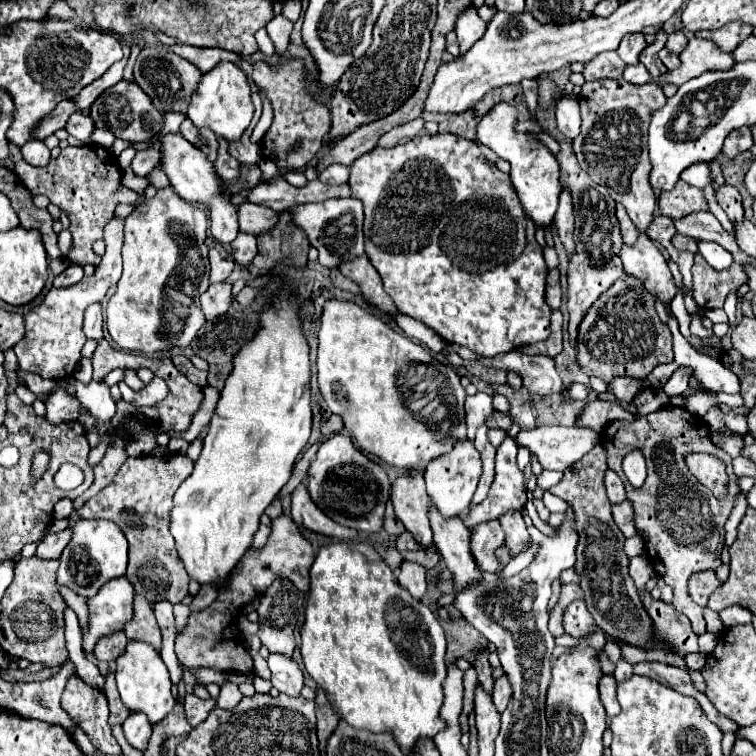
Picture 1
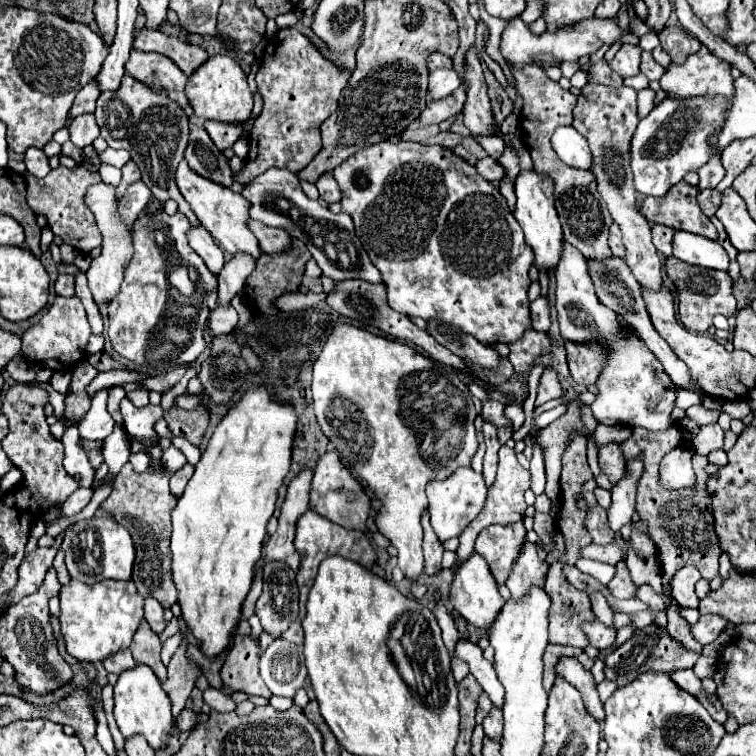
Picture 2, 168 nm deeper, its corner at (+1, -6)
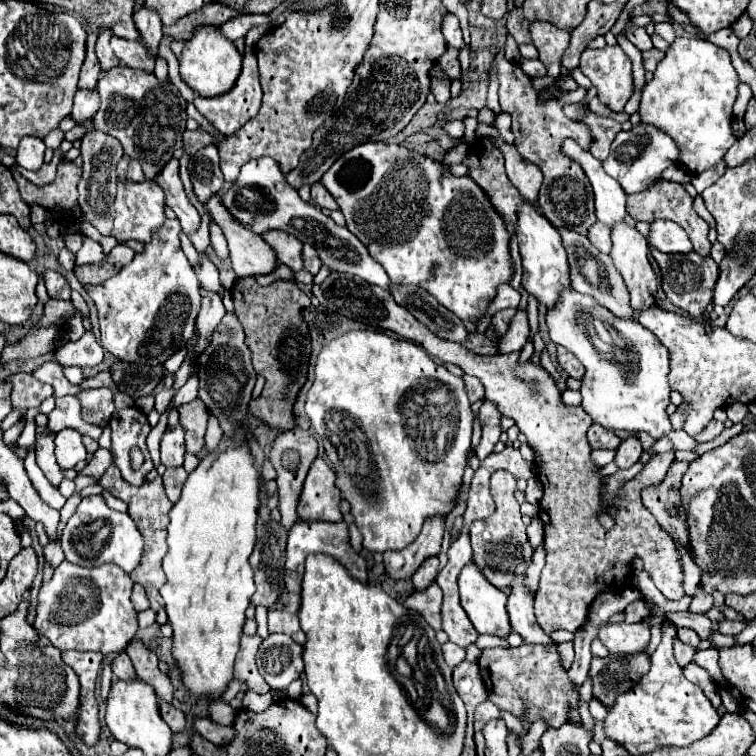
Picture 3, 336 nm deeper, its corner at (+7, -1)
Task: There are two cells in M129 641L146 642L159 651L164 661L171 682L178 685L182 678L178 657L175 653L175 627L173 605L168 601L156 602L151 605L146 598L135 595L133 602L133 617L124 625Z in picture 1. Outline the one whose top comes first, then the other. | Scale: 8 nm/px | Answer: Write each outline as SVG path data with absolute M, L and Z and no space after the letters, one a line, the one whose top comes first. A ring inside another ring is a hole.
M135 595L133 617L124 625L123 631L129 641L146 642L156 651L161 650L161 632L153 613L153 605L140 595Z
M168 601L156 602L153 604L153 613L161 632L160 657L164 661L171 682L178 685L182 678L182 669L179 668L178 657L175 653L175 638L177 631L175 627L173 605Z

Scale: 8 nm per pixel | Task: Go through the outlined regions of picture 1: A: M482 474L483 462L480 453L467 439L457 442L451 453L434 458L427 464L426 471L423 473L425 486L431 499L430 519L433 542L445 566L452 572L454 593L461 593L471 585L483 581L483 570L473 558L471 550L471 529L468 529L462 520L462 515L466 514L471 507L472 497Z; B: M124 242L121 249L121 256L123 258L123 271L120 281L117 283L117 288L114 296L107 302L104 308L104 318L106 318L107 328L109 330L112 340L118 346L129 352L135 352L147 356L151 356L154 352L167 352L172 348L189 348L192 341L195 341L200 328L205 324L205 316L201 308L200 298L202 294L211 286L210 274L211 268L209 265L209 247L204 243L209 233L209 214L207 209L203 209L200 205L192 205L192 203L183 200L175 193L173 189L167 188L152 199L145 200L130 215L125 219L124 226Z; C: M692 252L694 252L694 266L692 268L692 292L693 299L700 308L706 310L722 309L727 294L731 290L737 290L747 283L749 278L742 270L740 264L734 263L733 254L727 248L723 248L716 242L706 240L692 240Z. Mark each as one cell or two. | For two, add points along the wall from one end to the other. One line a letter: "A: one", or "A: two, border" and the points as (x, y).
A: two, border (431, 505), (443, 517), (450, 519), (454, 516), (461, 516)
B: one
C: two, border (696, 242), (697, 251), (716, 269), (724, 269), (733, 263)

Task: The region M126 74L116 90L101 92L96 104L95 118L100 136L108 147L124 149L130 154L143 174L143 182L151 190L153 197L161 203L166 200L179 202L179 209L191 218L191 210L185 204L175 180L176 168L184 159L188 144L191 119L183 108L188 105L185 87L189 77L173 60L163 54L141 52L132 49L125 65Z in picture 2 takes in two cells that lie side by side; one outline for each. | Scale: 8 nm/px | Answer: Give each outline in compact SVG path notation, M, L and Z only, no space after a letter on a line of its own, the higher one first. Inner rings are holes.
M132 49L125 71L128 76L139 80L151 90L164 92L169 100L176 102L180 108L183 109L188 105L185 87L189 77L171 58L159 53Z
M126 73L116 90L106 90L100 93L96 104L95 118L99 125L100 136L105 139L108 147L116 150L124 149L130 154L143 174L143 182L151 190L153 197L161 203L166 200L179 202L179 209L191 218L191 210L185 204L175 180L176 168L184 159L188 144L191 119L184 110L169 100L164 92L151 90L139 80Z

